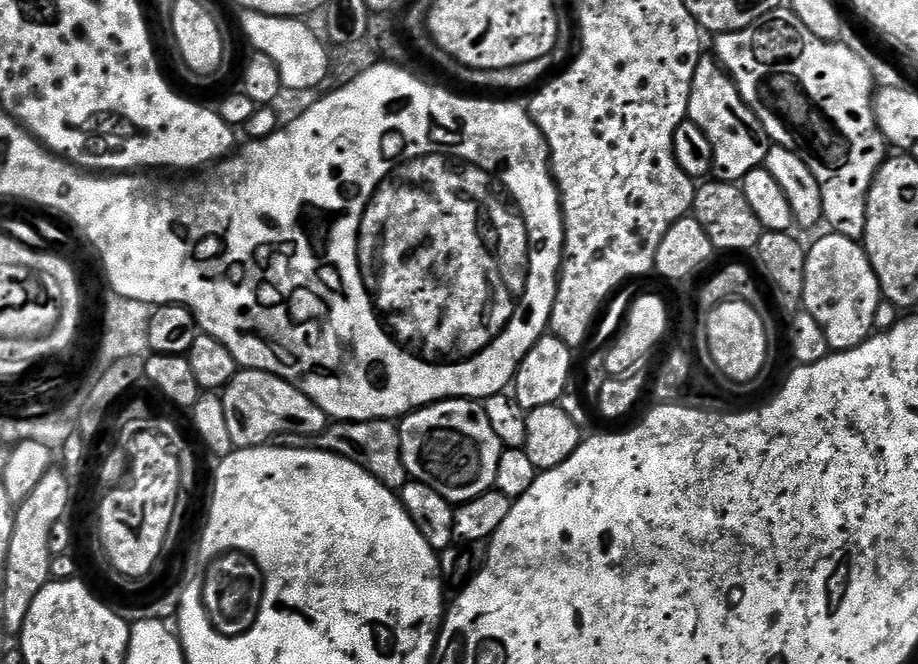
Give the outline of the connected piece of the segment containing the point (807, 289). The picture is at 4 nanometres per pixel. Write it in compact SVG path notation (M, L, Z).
M835 234L827 235L814 241L812 248L810 244L807 249L802 308L809 312L814 322L818 322L818 326L822 326L829 349L832 352L845 352L873 335L874 316L882 299L880 283L861 241Z

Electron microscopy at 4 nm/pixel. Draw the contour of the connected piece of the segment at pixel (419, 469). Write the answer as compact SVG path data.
M467 398L439 400L437 404L428 404L415 412L409 412L399 421L398 427L402 442L402 458L406 462L406 470L411 479L420 480L426 486L434 486L434 490L438 490L438 494L442 494L442 498L446 498L454 506L495 489L502 445L498 434L494 434L486 418L483 403Z

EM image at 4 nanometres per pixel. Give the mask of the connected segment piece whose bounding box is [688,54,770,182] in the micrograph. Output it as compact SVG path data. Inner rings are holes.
M701 55L698 70L694 70L688 119L702 130L702 134L706 134L706 138L710 138L710 146L714 150L712 172L715 179L743 182L750 170L763 165L770 147L766 130L754 110L750 110L742 98L736 81L729 76L715 55Z

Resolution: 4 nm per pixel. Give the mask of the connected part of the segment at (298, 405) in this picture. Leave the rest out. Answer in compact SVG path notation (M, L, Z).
M237 371L236 377L223 389L222 399L233 449L263 448L282 434L316 436L330 423L330 417L302 390L269 372Z

